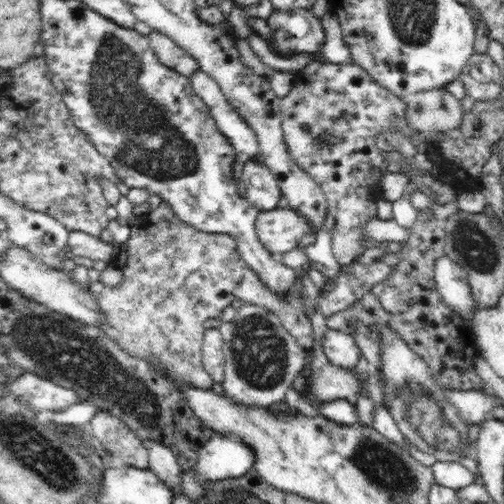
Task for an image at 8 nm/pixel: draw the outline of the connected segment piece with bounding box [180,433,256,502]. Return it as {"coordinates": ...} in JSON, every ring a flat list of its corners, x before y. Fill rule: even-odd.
{"coordinates":[[214,433,210,440,205,441,206,444,201,445,199,448,199,464,190,470,190,472,183,472,182,470,182,493,188,495,192,502,196,502,201,497,206,494,206,488,212,486,208,484,208,480,224,480,224,478,238,478,242,474,254,467,256,464,256,455,254,451,246,446,240,440,236,440,231,436,226,436,225,434]]}

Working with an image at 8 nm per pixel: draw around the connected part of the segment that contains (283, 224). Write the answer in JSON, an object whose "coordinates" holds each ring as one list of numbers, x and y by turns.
{"coordinates":[[289,206,259,211,254,226,258,240,264,248,278,258,294,247,299,247,298,242,306,234,314,232,310,220]]}

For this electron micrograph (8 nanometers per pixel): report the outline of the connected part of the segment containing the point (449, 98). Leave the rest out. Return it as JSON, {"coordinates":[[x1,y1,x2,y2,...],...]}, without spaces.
{"coordinates":[[444,87,415,92,404,101,406,121,413,131,446,133,462,124,461,100]]}

